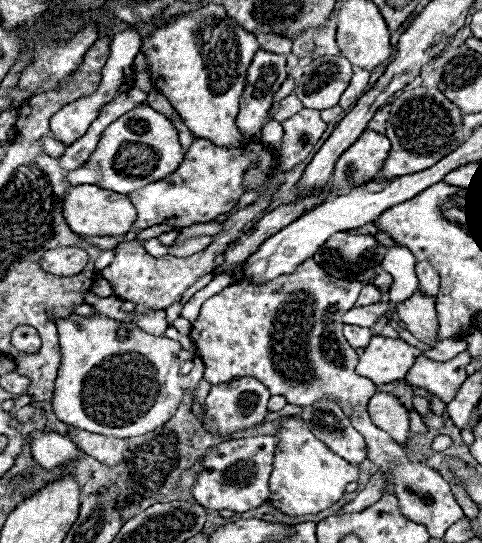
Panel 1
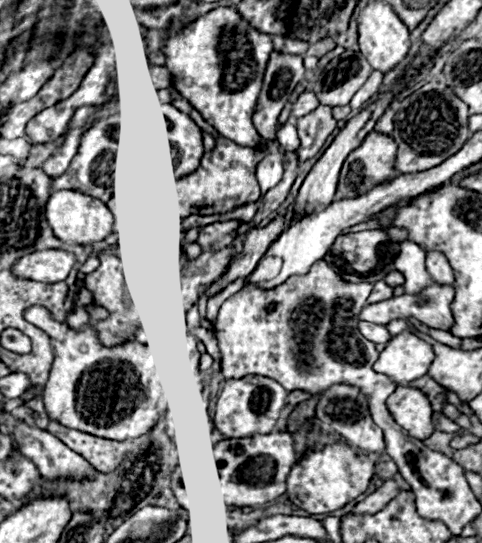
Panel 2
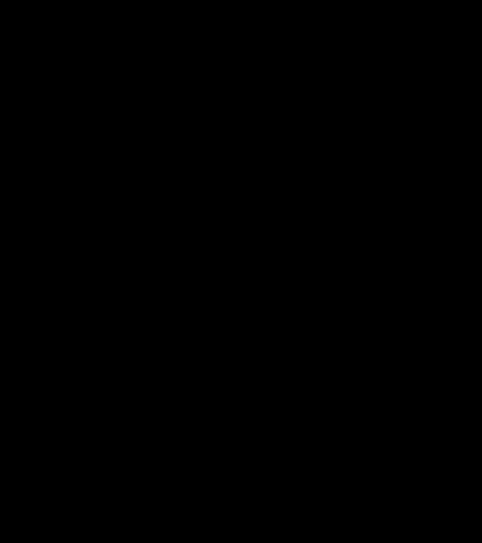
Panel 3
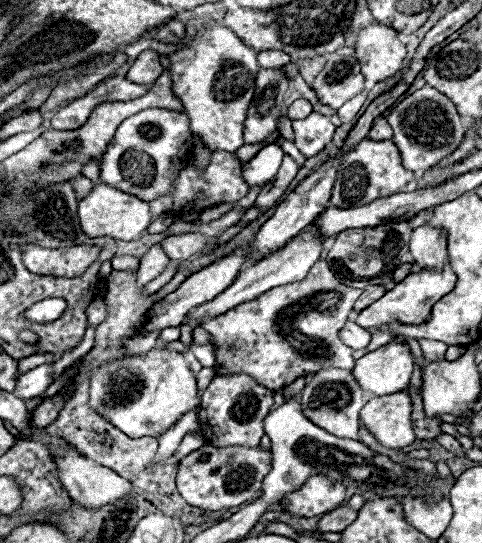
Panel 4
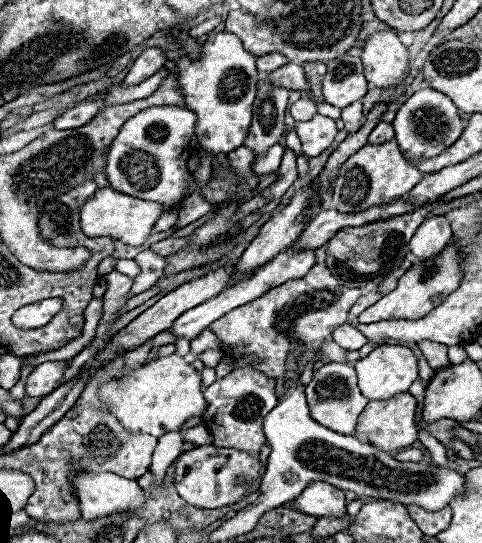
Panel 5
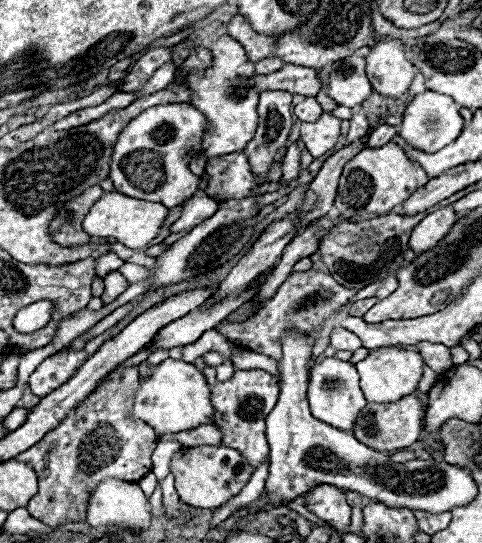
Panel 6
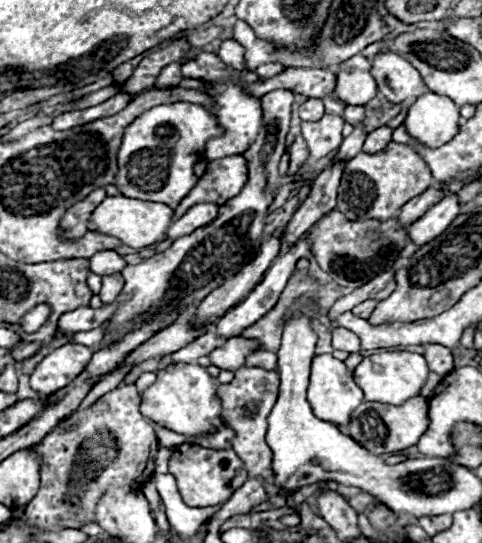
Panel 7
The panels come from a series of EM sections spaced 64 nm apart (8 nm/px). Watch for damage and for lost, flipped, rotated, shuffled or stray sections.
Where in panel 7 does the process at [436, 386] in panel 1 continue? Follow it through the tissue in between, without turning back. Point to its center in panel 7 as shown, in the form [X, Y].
[465, 395]

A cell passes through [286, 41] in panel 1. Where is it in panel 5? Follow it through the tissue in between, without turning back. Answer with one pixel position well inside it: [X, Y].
[267, 63]

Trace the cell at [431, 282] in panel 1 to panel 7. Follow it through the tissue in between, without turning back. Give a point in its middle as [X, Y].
[432, 224]

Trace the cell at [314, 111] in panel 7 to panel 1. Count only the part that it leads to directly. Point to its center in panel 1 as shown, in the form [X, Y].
[290, 107]

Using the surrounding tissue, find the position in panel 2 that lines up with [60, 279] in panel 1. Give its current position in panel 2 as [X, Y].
[42, 283]

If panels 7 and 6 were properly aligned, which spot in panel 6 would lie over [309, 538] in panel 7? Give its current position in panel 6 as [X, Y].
[309, 538]

